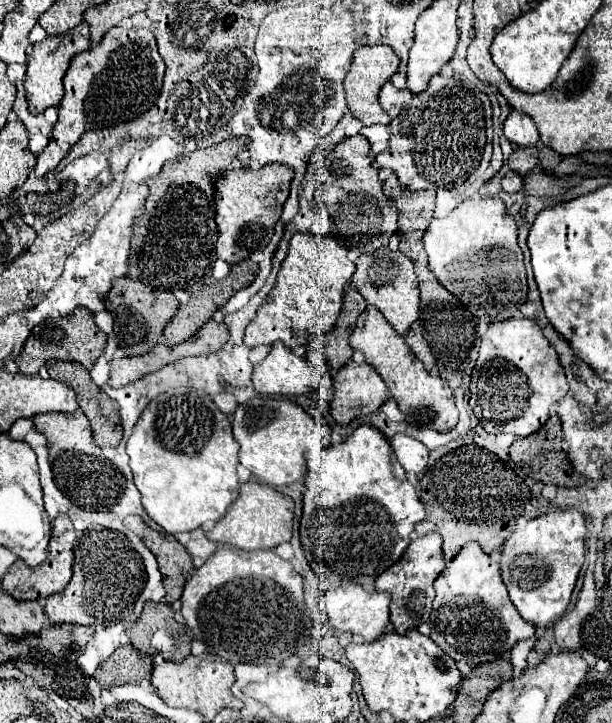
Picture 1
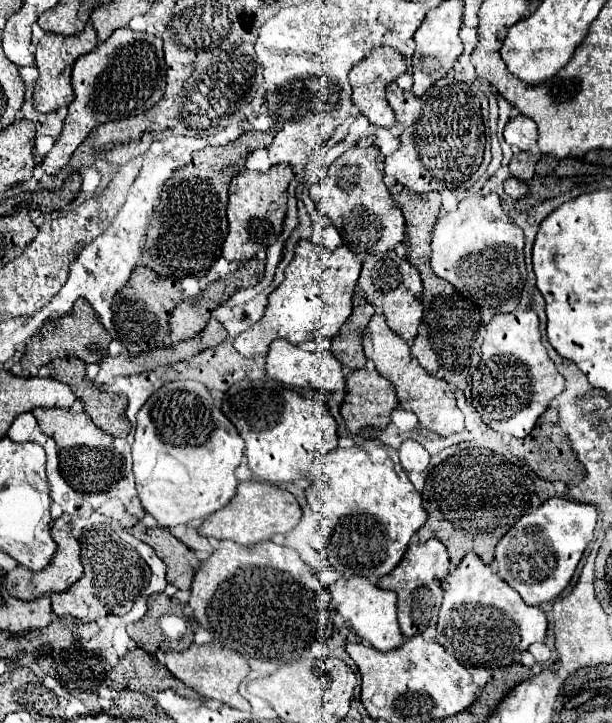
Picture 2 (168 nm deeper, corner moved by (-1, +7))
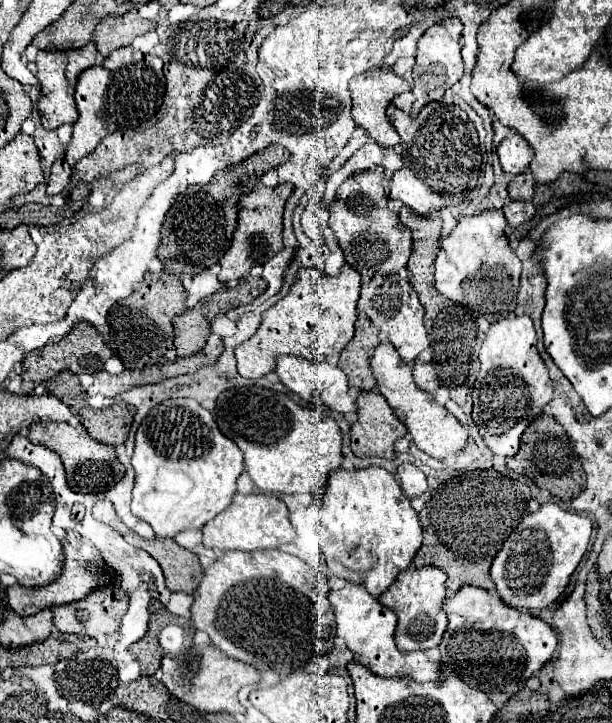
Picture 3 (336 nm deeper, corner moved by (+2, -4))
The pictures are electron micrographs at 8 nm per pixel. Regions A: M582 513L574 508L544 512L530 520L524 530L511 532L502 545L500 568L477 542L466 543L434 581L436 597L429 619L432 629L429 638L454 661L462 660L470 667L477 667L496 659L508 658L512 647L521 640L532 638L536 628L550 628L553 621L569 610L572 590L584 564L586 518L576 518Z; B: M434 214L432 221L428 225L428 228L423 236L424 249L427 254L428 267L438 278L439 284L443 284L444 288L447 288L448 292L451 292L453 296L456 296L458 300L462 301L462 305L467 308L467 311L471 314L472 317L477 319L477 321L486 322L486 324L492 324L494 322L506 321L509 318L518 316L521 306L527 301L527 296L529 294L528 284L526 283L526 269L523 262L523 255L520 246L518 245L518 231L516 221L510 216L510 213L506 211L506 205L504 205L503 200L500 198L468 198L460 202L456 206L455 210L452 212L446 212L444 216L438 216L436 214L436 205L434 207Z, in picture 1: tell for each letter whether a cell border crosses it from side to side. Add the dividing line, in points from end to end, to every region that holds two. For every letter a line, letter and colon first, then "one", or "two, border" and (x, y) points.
A: two, border (500, 568), (501, 580), (511, 602), (517, 611), (536, 627)
B: one

